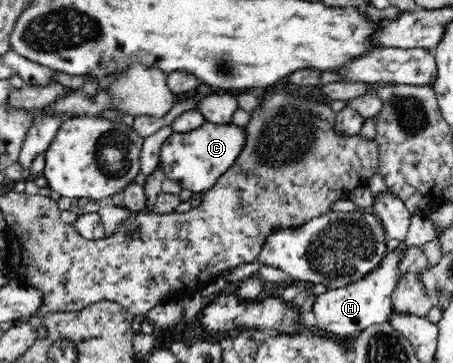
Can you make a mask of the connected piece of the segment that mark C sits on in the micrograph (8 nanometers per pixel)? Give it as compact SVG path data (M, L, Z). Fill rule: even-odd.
M207 122L189 133L173 132L162 143L159 165L167 178L174 180L184 190L204 193L213 189L214 185L217 185L217 179L231 169L243 151L244 144L246 144L244 127Z

